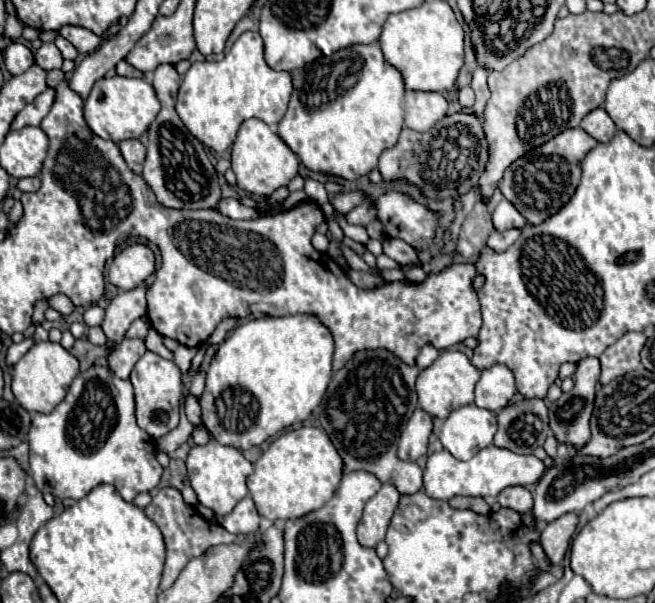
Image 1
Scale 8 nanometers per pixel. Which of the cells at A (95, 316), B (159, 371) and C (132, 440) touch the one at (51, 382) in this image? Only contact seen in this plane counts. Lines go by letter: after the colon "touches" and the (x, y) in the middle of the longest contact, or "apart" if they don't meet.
A: apart
B: apart
C: touches (60, 402)

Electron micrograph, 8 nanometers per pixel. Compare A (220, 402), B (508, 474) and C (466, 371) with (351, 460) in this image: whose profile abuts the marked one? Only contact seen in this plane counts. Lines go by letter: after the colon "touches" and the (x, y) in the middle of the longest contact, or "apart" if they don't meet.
A: touches (325, 390)
B: touches (422, 477)
C: touches (415, 387)

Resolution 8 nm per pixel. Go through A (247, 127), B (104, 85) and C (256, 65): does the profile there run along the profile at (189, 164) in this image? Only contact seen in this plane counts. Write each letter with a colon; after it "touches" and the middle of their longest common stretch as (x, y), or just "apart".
A: apart
B: touches (158, 101)
C: touches (182, 121)

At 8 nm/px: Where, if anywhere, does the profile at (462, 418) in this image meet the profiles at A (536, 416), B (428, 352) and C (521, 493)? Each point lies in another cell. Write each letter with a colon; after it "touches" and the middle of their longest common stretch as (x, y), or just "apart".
A: touches (497, 427)
B: apart
C: apart

